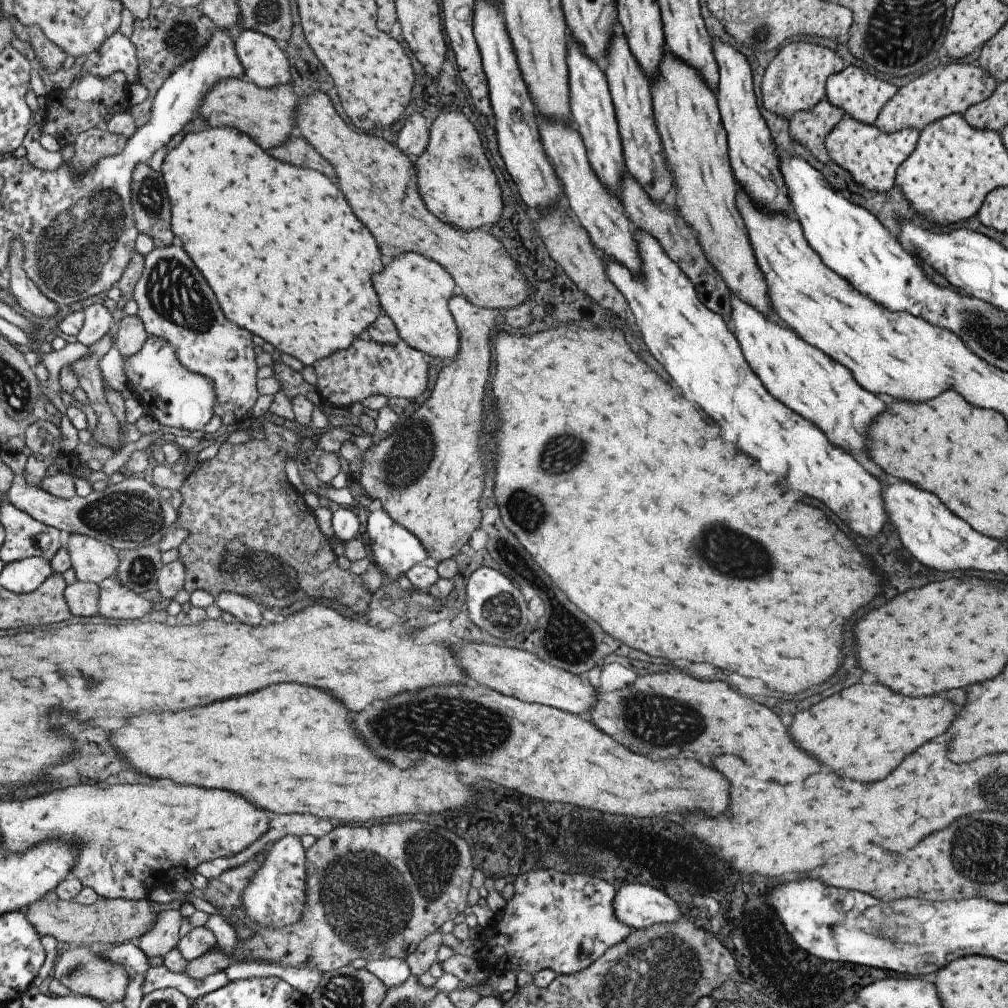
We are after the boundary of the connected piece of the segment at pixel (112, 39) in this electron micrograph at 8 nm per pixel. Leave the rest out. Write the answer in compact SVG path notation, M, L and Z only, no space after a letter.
M118 30L110 34L96 51L90 52L86 57L77 76L91 73L93 76L105 78L113 72L123 72L127 84L137 80L135 45Z

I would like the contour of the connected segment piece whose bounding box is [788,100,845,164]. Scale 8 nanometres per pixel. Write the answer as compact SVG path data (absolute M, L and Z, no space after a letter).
M821 100L809 110L794 112L788 119L788 133L793 142L798 142L805 154L811 152L815 160L825 164L829 155L823 141L827 133L845 116L829 101Z

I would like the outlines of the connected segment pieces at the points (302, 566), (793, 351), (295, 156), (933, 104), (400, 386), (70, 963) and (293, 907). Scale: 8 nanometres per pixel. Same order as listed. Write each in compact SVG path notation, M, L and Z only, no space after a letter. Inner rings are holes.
M270 422L264 424L264 434L265 440L249 439L247 442L238 445L230 445L227 440L222 438L215 456L202 463L197 463L181 483L179 491L182 496L182 503L177 509L178 514L174 526L177 529L185 529L188 532L188 537L177 546L177 560L184 566L184 583L182 588L189 594L196 590L205 591L213 598L219 593L237 593L238 595L250 598L255 604L261 604L261 606L267 606L267 608L279 608L279 610L291 606L293 602L299 602L303 598L310 598L312 600L315 598L317 600L337 600L341 606L345 606L347 610L357 612L357 614L365 612L365 608L367 608L367 604L370 602L371 593L364 589L359 575L339 568L339 565L336 563L336 556L329 546L330 539L321 534L320 528L317 526L313 516L313 510L307 508L301 495L285 478L283 466L287 456L293 457L293 454L295 454L297 438L299 436L282 425L273 426Z
M731 298L730 306L730 322L733 322L735 338L741 346L743 358L761 380L763 388L789 410L817 424L817 428L833 446L846 453L865 452L865 428L883 412L885 404L875 394L863 390L841 364L799 340L791 330L765 320L763 314L739 302L737 298Z
M295 131L291 132L285 143L277 148L269 148L267 152L281 162L289 162L296 167L313 169L327 178L334 178L332 166Z
M958 61L945 66L938 65L905 86L896 89L895 94L883 105L874 125L884 133L901 129L917 129L919 132L928 124L950 114L962 115L967 108L991 96L996 80L981 67Z
M355 337L346 349L316 360L312 364L316 376L315 388L321 403L348 408L371 395L406 398L413 401L427 386L426 356L399 339L395 344L381 344Z
M74 945L65 949L56 958L51 975L71 993L91 997L107 1004L119 1002L124 997L128 983L128 974L120 964L112 963L109 959L98 955L94 947L86 945Z
M295 835L282 836L271 844L262 865L243 888L242 905L248 920L258 922L264 928L280 927L299 920L305 898L304 849L300 837Z

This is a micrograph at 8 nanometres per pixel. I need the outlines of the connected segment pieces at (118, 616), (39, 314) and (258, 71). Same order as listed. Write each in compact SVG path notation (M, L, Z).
M113 575L98 584L97 612L113 620L135 620L154 610L150 600L117 582Z
M18 236L12 241L8 256L8 282L10 293L17 301L17 304L39 319L53 321L57 314L58 305L46 296L43 296L39 289L28 279L22 267L22 244Z
M241 30L234 36L234 49L241 63L244 78L259 88L271 88L285 85L290 79L290 70L286 53L277 47L275 41L259 31Z

